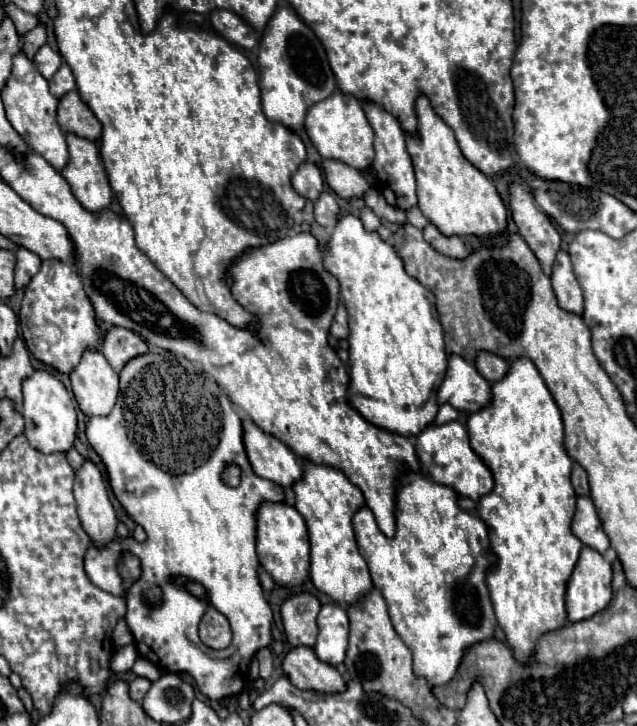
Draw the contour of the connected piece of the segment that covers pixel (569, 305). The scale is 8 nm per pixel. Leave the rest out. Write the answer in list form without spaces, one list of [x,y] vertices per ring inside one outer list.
[[[565,250],[557,252],[553,272],[551,272],[551,284],[555,290],[557,302],[563,310],[573,314],[583,314],[583,292],[573,274],[573,266]]]

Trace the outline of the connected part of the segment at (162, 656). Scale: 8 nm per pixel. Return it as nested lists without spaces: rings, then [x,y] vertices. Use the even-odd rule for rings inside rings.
[[[147,352],[147,354],[141,354],[141,356],[135,356],[131,358],[121,374],[119,374],[119,380],[121,380],[121,392],[117,396],[117,404],[115,408],[111,410],[111,414],[107,416],[93,416],[89,418],[87,422],[87,428],[85,428],[85,434],[89,438],[89,444],[93,446],[93,450],[101,456],[103,464],[107,466],[107,474],[109,474],[109,482],[111,482],[111,488],[117,496],[117,500],[121,500],[123,508],[127,510],[127,514],[139,524],[143,526],[143,530],[147,532],[147,540],[143,544],[139,544],[135,538],[123,538],[123,540],[111,540],[109,544],[105,546],[95,546],[91,544],[87,554],[85,554],[85,572],[87,576],[91,578],[91,582],[95,586],[99,586],[101,590],[109,590],[111,594],[115,596],[125,596],[125,602],[127,602],[127,614],[125,614],[125,620],[129,624],[129,628],[133,628],[133,636],[135,636],[135,642],[137,642],[137,652],[147,658],[149,662],[161,666],[163,670],[167,672],[185,672],[189,676],[193,676],[193,680],[197,682],[197,688],[209,696],[211,700],[223,700],[227,696],[235,696],[239,694],[245,684],[247,684],[247,678],[249,678],[249,662],[251,658],[255,656],[255,652],[263,646],[269,646],[271,644],[271,620],[273,620],[273,614],[271,614],[271,606],[267,604],[265,596],[263,596],[263,588],[259,584],[259,578],[257,578],[257,568],[259,568],[259,560],[257,560],[256,553],[256,513],[261,502],[265,500],[283,500],[283,488],[271,480],[265,480],[265,478],[259,478],[253,470],[251,470],[251,464],[245,456],[245,448],[243,448],[243,426],[241,426],[241,418],[239,414],[235,412],[235,408],[231,406],[231,400],[225,396],[225,392],[217,386],[215,380],[207,378],[205,374],[199,374],[197,368],[183,356],[175,356],[171,352],[167,354],[153,354],[153,352]],[[227,466],[239,466],[241,468],[241,482],[237,488],[231,488],[223,482],[221,478],[221,472],[227,468]],[[123,550],[129,550],[133,552],[135,556],[139,556],[141,560],[141,568],[143,568],[143,576],[127,590],[123,592],[123,586],[121,586],[121,576],[113,570],[113,564],[117,564],[119,556]],[[171,576],[187,576],[189,580],[197,580],[205,586],[207,594],[209,594],[209,602],[217,608],[217,610],[223,610],[225,618],[229,620],[231,624],[231,630],[233,630],[233,642],[227,650],[213,650],[213,648],[207,648],[199,638],[197,638],[197,626],[201,622],[201,616],[205,614],[207,610],[207,604],[195,596],[191,596],[185,588],[179,588],[171,582]]]

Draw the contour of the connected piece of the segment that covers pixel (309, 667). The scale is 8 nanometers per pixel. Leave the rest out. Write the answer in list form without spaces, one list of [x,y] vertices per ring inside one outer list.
[[[309,646],[291,648],[283,658],[283,672],[301,690],[341,692],[345,684],[341,674],[331,664],[323,664]]]

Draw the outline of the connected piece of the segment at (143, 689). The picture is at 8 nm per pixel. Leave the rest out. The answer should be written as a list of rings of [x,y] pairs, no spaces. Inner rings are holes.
[[[135,678],[129,686],[129,696],[135,700],[135,702],[141,702],[147,694],[147,690],[151,688],[151,682],[147,678]]]

